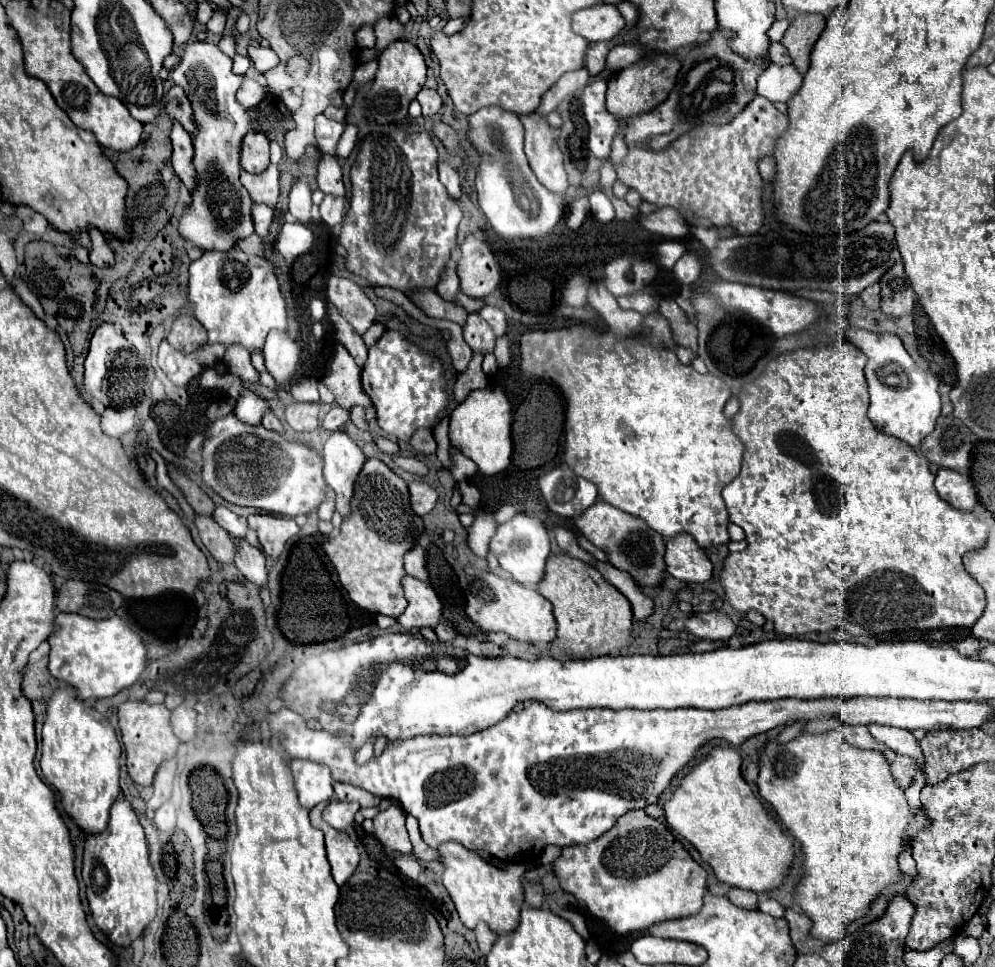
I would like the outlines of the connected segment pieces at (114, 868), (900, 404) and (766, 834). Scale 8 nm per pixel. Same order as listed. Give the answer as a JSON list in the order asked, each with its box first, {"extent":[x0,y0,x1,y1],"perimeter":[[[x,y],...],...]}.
[{"extent":[82,796,156,946],"perimeter":[[[118,796],[110,810],[106,830],[88,834],[84,844],[82,878],[86,882],[86,898],[90,912],[114,944],[128,946],[150,924],[156,914],[156,878],[148,860],[144,828],[130,802]]]},{"extent":[846,328,940,448],"perimeter":[[[846,328],[848,340],[860,348],[868,356],[866,364],[866,380],[870,392],[870,420],[884,430],[912,448],[916,448],[932,430],[940,416],[940,394],[938,394],[938,380],[924,372],[904,350],[902,342],[894,334],[876,334],[862,328]]]},{"extent":[664,746,794,892],"perimeter":[[[716,746],[710,750],[678,784],[672,798],[664,804],[666,822],[690,840],[704,862],[708,862],[720,882],[730,884],[742,890],[764,892],[778,886],[784,880],[784,874],[794,858],[792,840],[780,830],[776,820],[770,820],[770,814],[764,810],[760,800],[754,796],[752,788],[744,782],[740,774],[742,758],[728,746]]]}]

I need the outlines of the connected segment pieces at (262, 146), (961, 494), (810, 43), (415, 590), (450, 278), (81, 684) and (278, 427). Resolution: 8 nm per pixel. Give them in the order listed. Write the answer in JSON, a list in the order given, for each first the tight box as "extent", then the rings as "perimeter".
[{"extent":[242,132,270,174],"perimeter":[[[248,132],[242,142],[242,168],[250,174],[264,172],[270,164],[268,138],[260,132]]]},{"extent":[934,468,978,512],"perimeter":[[[940,468],[934,482],[942,500],[962,512],[972,512],[978,504],[978,494],[974,492],[974,484],[966,472],[956,472],[948,468]]]},{"extent":[782,16,826,74],"perimeter":[[[798,16],[792,20],[790,28],[786,30],[782,44],[788,50],[792,64],[798,68],[800,74],[804,74],[810,66],[810,52],[822,34],[826,26],[826,20],[822,16]]]},{"extent":[398,576,442,632],"perimeter":[[[406,576],[402,580],[404,590],[406,590],[406,600],[408,608],[404,610],[402,616],[398,616],[398,624],[406,632],[418,632],[420,628],[436,628],[440,618],[442,618],[442,602],[432,590],[432,586]]]},{"extent":[436,268,458,302],"perimeter":[[[444,268],[444,272],[440,274],[442,278],[440,278],[440,282],[438,282],[438,286],[436,286],[436,292],[444,298],[444,300],[450,300],[450,302],[454,302],[454,296],[456,296],[456,292],[458,292],[458,276],[456,276],[456,272],[454,272],[454,268]]]},{"extent":[48,614,148,698],"perimeter":[[[62,614],[56,616],[56,632],[48,638],[52,650],[50,650],[50,674],[58,680],[64,680],[66,684],[74,686],[78,690],[78,698],[110,698],[118,694],[122,688],[130,688],[146,670],[148,658],[146,658],[146,644],[140,634],[130,630],[126,620],[120,616],[112,616],[108,620],[92,620],[78,614]]]},{"extent":[262,412,284,434],"perimeter":[[[268,412],[268,414],[262,418],[262,426],[264,426],[266,430],[274,430],[274,432],[278,432],[278,434],[284,434],[282,422],[280,422],[272,412]]]}]

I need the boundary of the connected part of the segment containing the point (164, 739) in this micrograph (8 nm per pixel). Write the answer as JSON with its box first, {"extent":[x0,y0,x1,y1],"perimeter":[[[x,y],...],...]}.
{"extent":[118,702,180,786],"perimeter":[[[124,702],[118,706],[118,724],[122,730],[122,742],[126,748],[128,774],[136,784],[150,786],[158,766],[176,756],[180,740],[170,728],[170,710],[164,704],[148,702]]]}

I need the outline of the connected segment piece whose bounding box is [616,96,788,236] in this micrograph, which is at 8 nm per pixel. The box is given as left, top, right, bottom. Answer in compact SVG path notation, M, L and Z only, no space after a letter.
M754 96L750 104L746 104L728 124L698 124L690 132L682 134L664 150L650 150L642 146L630 146L624 160L616 166L618 180L636 190L642 200L656 208L674 208L690 226L704 228L722 228L732 226L740 236L752 236L760 230L764 222L764 180L758 172L758 160L774 154L776 140L788 128L788 116L778 112L770 100L764 96Z

